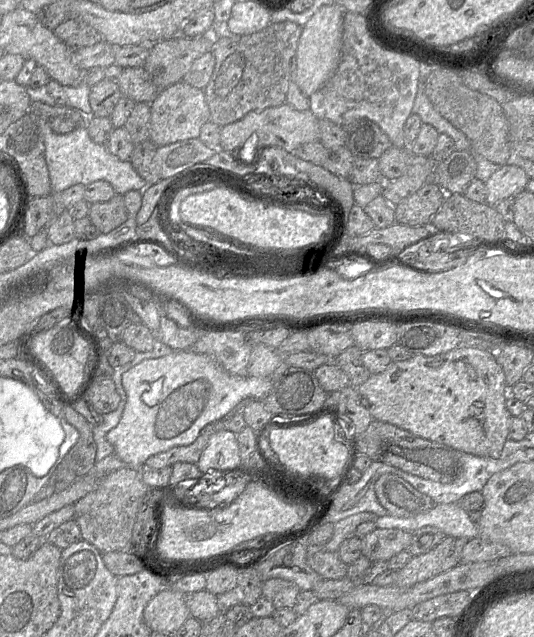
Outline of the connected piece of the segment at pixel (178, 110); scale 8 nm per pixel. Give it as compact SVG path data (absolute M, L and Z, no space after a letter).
M183 80L159 90L150 107L149 140L158 147L198 138L201 127L210 120L204 90L195 88Z

